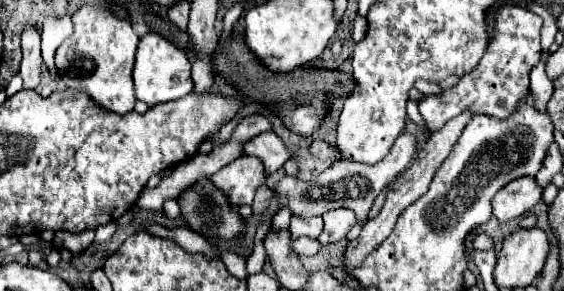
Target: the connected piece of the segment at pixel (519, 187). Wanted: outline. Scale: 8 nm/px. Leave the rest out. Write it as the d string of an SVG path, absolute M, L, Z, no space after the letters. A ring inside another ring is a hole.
M532 176L518 178L498 190L498 194L492 198L492 214L500 222L508 222L528 212L540 198L542 190Z

